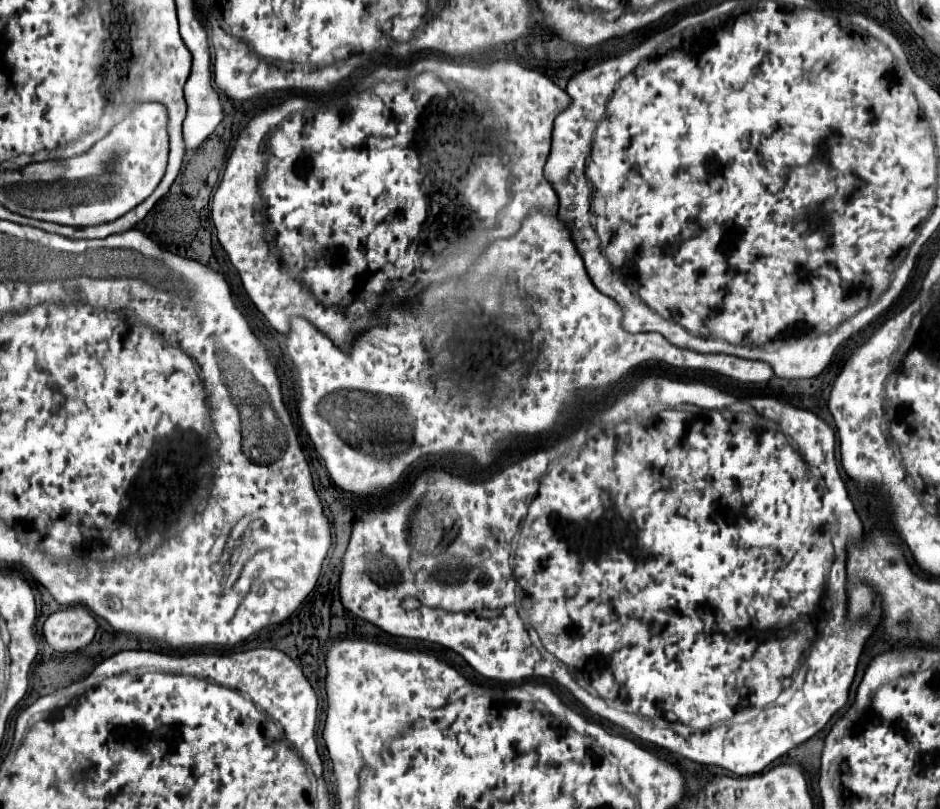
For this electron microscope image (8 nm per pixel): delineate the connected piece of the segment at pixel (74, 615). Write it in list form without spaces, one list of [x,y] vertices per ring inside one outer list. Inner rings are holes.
[[[77,605],[61,609],[43,623],[43,639],[61,653],[67,651],[79,651],[87,647],[97,631],[97,623],[93,615]]]

